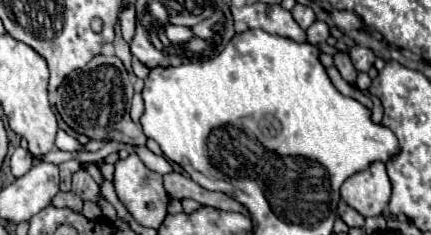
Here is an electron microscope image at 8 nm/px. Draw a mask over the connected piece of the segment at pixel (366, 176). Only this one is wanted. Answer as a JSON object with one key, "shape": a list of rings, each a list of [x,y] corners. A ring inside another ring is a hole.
{"shape":[[[373,163],[361,173],[351,175],[341,185],[341,199],[363,217],[381,215],[391,197],[391,183],[383,163]]]}

